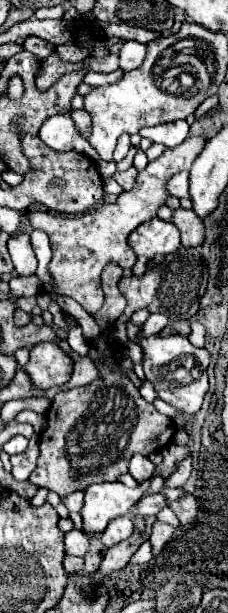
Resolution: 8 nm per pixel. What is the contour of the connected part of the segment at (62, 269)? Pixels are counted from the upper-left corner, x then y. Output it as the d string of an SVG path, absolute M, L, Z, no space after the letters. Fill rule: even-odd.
M188 136L180 146L166 150L160 158L152 160L136 178L136 186L130 192L122 192L114 204L104 204L92 208L80 216L68 218L62 214L52 214L44 210L30 212L30 222L34 228L44 230L50 236L52 244L52 262L48 272L52 276L52 296L70 296L74 298L88 314L96 314L104 304L104 292L100 286L102 270L114 262L120 268L132 268L136 264L136 254L128 244L128 236L146 220L156 218L158 208L166 204L170 192L166 190L168 180L182 172L190 170L194 158L202 152L206 144L204 136Z

